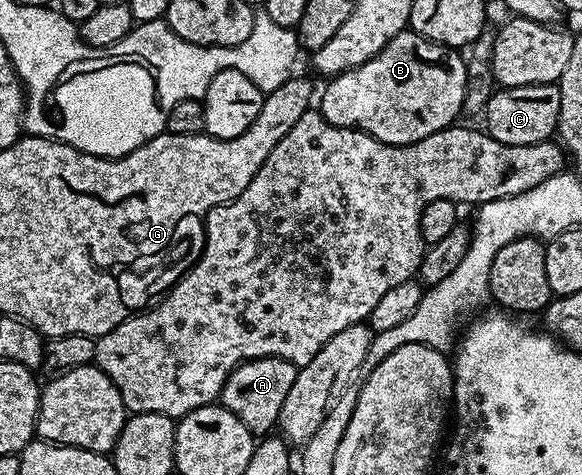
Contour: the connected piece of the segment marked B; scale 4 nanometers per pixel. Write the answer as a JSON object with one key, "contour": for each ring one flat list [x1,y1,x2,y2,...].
{"contour":[[406,29,400,31,371,61,328,80,325,92,319,95,321,115,336,127,353,127,357,131,366,131,384,143,414,143,431,133,439,133,445,127,458,122,457,115,462,114,464,91,467,85,465,59,456,50,432,43,418,31]]}

